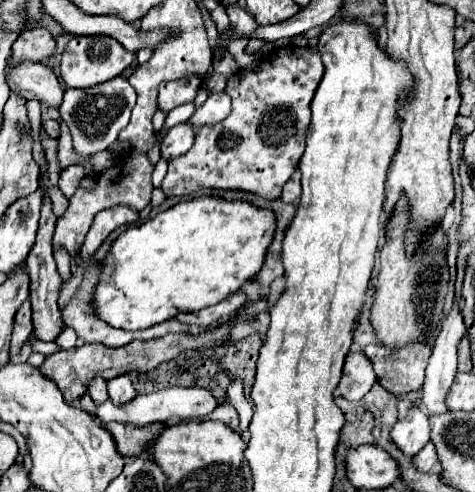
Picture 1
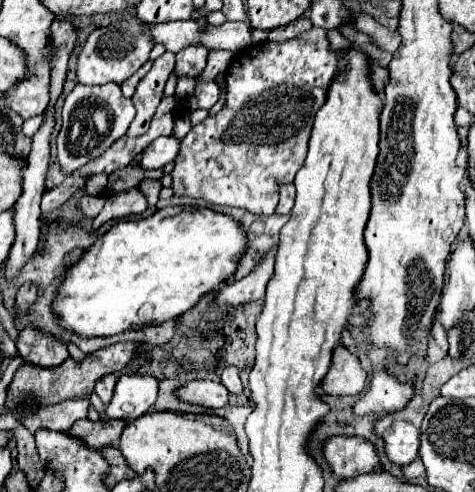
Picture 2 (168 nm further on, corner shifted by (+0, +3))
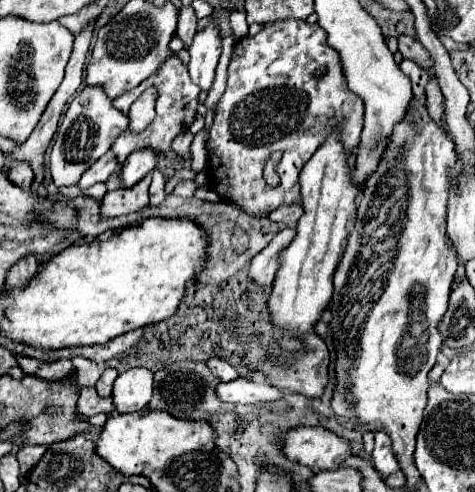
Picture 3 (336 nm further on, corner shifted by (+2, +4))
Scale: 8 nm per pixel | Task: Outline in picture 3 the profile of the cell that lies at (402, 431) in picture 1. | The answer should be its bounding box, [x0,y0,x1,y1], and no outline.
[372,432,398,476]

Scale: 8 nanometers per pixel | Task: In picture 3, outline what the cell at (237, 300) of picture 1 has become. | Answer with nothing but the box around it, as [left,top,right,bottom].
[248,228,294,286]

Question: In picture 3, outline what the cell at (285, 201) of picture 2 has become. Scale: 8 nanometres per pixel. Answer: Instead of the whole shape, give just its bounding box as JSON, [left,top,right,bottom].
[268,202,302,226]

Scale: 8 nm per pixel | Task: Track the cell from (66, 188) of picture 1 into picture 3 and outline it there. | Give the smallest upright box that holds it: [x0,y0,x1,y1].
[112,56,200,166]

